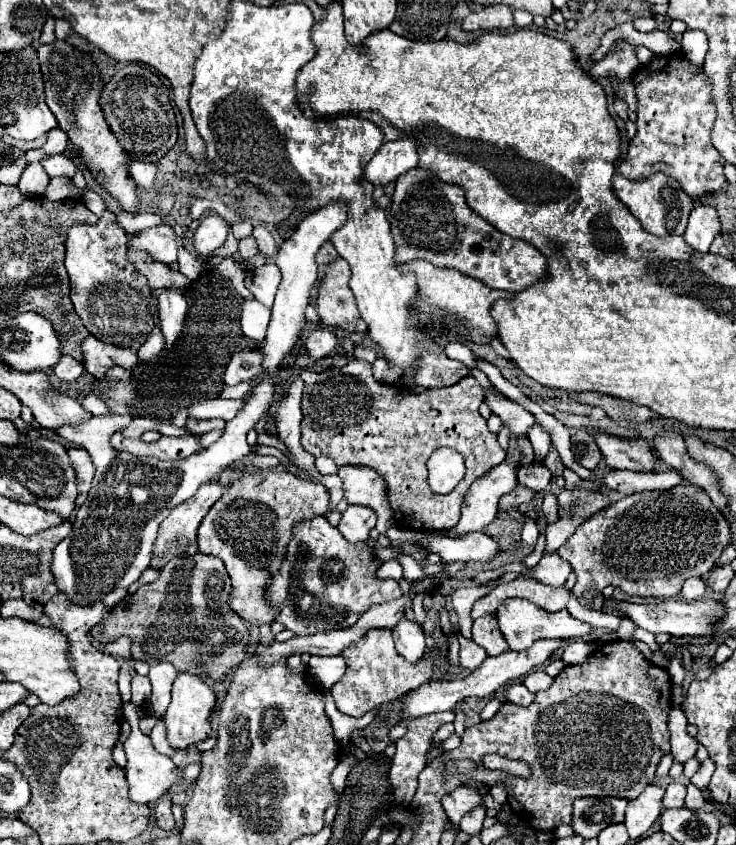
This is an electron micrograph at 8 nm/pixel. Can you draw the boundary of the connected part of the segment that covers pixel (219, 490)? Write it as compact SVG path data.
M218 480L214 482L206 482L198 488L198 494L194 494L194 498L178 504L174 510L170 510L170 514L162 520L160 528L158 528L158 538L154 544L154 556L152 556L152 568L162 568L166 562L170 562L172 558L178 556L192 556L198 552L198 542L196 542L196 532L198 526L202 522L202 518L208 514L208 510L212 508L212 504L224 494L224 488L228 484L220 484Z

